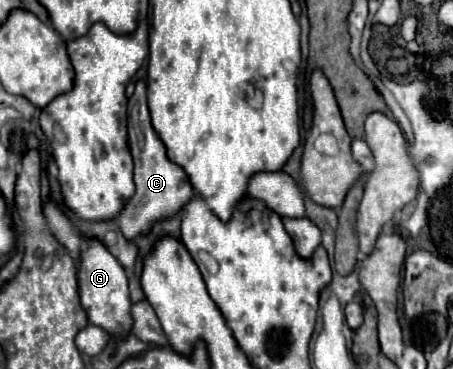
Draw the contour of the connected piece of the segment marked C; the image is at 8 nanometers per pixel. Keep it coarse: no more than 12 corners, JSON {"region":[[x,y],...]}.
{"region":[[144,80],[128,100],[136,194],[116,222],[148,232],[194,196],[152,128]]}

